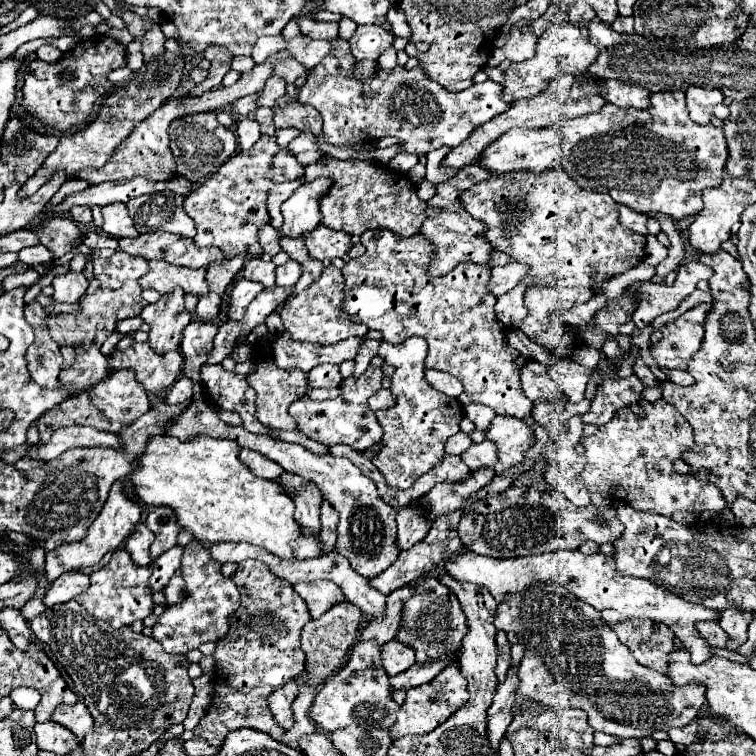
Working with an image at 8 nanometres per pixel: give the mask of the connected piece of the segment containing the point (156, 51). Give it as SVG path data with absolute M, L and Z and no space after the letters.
M150 26L146 36L144 36L144 42L142 42L144 62L150 62L156 56L160 56L164 52L164 42L166 42L166 36L162 34L160 26Z

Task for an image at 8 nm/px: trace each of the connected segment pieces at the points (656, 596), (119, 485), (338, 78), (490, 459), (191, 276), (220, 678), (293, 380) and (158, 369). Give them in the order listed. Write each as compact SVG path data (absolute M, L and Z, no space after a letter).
M464 550L462 554L446 560L444 568L456 580L472 582L472 584L488 588L488 592L498 602L504 598L504 594L510 594L512 590L526 590L536 582L558 582L552 584L570 590L576 598L594 606L596 610L612 608L616 612L626 612L628 618L646 616L646 618L666 624L676 634L678 642L682 642L686 646L686 650L692 654L694 664L704 662L706 658L712 656L712 648L698 634L696 624L698 622L720 622L720 614L716 610L686 602L684 598L678 598L676 594L664 590L662 586L658 586L646 578L620 576L614 568L612 558L604 556L602 552L586 556L580 550L562 550L562 552L546 552L546 554L538 554L538 556L526 556L526 558L498 560L498 558L478 556L470 550Z
M118 480L112 484L110 496L102 508L102 512L98 514L98 518L92 522L92 526L88 528L86 536L78 542L72 544L62 544L52 552L46 552L46 580L52 582L58 576L62 576L68 570L80 570L84 566L94 566L100 562L100 558L106 552L116 550L136 528L136 524L140 522L140 504L134 502L126 492L124 492L124 482Z
M334 38L332 50L310 70L310 76L298 94L302 104L314 106L320 112L324 120L324 140L330 144L342 146L350 140L372 142L384 136L396 136L406 144L404 152L428 154L440 146L458 146L478 126L512 106L510 102L502 102L502 86L492 80L472 84L462 92L448 92L428 80L418 66L412 70L396 66L390 74L380 70L376 78L362 82L352 78L354 62L356 58L350 52L350 44Z
M480 442L480 444L472 444L464 454L462 460L466 462L466 466L474 472L480 468L494 468L494 462L498 460L498 452L494 442Z
M150 260L150 272L140 278L142 288L154 288L162 296L174 288L182 288L184 294L202 296L208 290L206 268L182 268L162 260Z
M242 562L232 580L242 594L242 606L230 620L228 634L216 644L214 698L194 732L212 746L222 746L226 734L238 728L254 728L280 742L286 730L274 722L268 708L268 696L304 670L300 630L312 618L304 600L294 594L292 584L270 572L264 562Z
M256 344L254 346L254 360L258 364L258 368L248 374L248 384L256 390L258 398L256 398L256 418L270 428L278 428L278 430L294 430L296 422L294 418L290 418L288 414L288 406L292 402L296 402L298 398L308 394L308 380L306 374L302 370L278 370L276 364L272 362L272 354L266 346Z
M134 342L128 350L110 354L110 366L118 368L132 368L140 384L146 392L158 394L164 392L182 372L182 356L172 350L168 354L156 354L148 342Z

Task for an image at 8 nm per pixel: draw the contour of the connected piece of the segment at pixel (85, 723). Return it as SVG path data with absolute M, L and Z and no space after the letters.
M82 700L72 706L68 706L68 704L58 706L52 714L52 720L66 726L68 730L72 730L78 740L82 740L94 728L94 718L90 716L90 712Z

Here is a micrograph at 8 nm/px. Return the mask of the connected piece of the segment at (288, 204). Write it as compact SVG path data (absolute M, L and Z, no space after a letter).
M316 178L310 184L302 184L282 204L282 214L284 214L284 226L280 228L282 236L300 238L320 226L322 216L318 208L318 198L328 190L328 186L330 178Z

